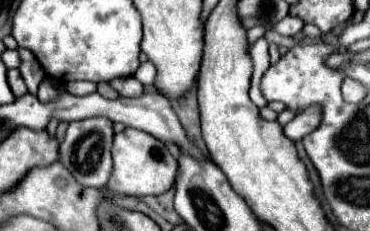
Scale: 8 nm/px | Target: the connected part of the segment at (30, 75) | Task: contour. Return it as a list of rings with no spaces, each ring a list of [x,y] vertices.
[[[19,48],[19,54],[21,54],[21,76],[27,84],[27,90],[29,94],[37,94],[37,86],[41,82],[41,78],[45,76],[45,70],[41,68],[41,64],[37,62],[37,58],[33,58],[33,54],[25,48]]]

